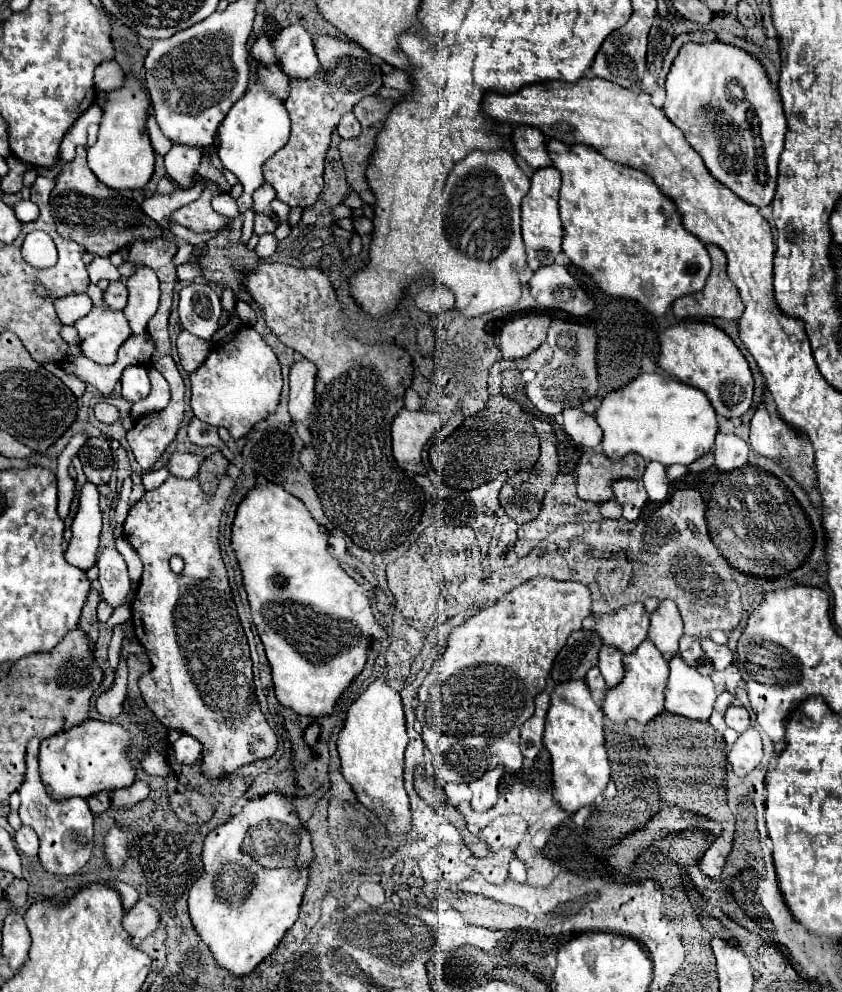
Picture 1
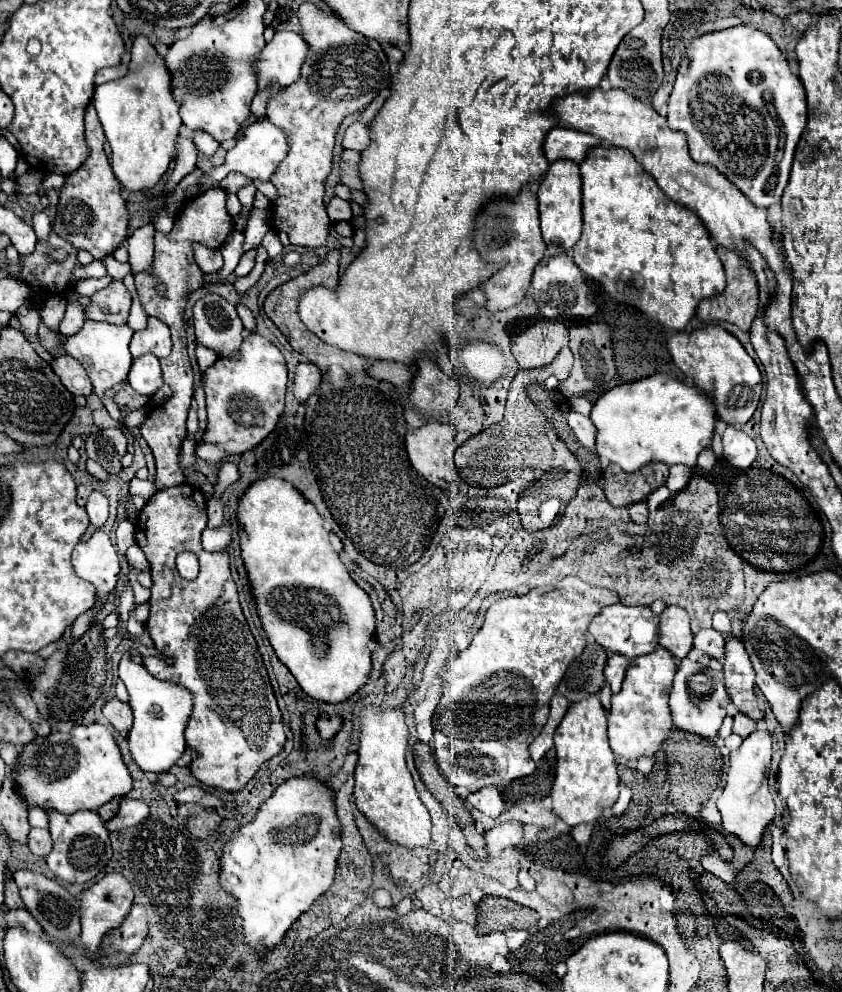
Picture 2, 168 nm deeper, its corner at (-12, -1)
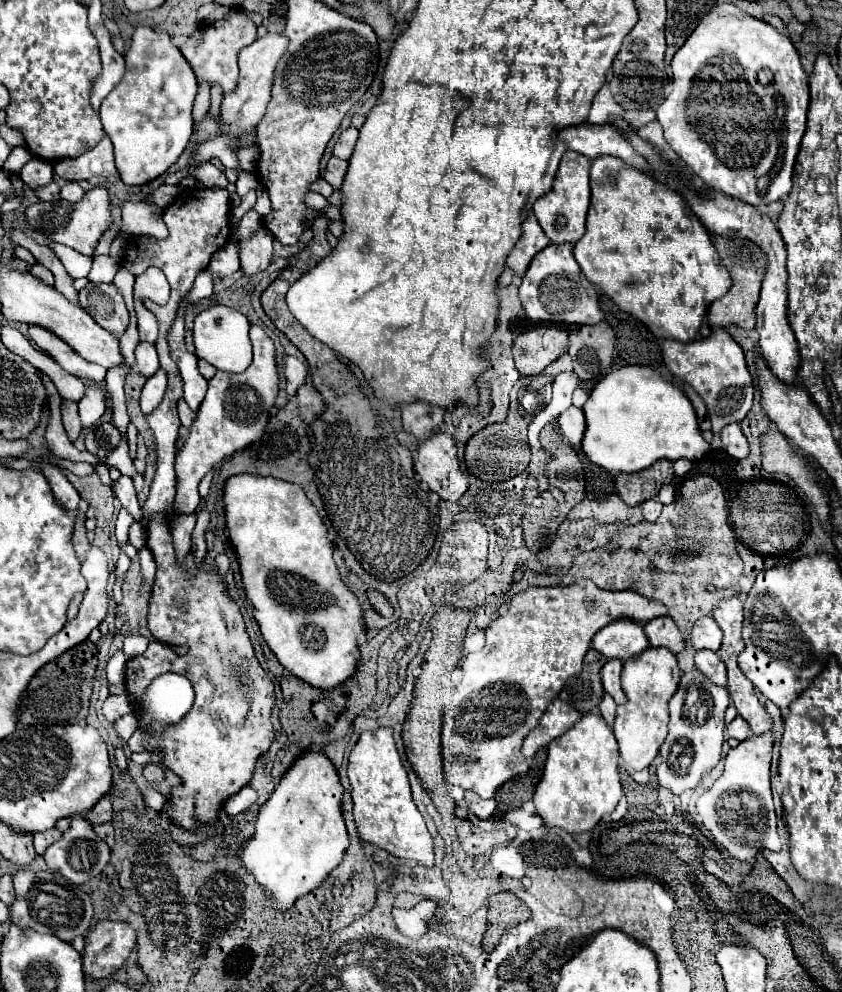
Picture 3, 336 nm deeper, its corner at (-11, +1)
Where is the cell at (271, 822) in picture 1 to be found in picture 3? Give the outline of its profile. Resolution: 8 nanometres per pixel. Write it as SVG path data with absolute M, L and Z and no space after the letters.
M307 752L295 760L295 764L275 786L271 798L259 808L255 834L241 846L239 860L255 876L257 884L267 894L267 902L273 910L289 910L295 904L295 900L319 888L343 860L343 854L349 846L349 836L341 816L341 796L343 786L329 758L321 752Z

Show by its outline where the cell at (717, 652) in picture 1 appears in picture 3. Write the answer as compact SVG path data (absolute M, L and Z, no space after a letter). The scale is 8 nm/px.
M703 616L695 622L691 630L691 642L697 650L713 650L717 652L721 648L721 628L717 622L709 616Z

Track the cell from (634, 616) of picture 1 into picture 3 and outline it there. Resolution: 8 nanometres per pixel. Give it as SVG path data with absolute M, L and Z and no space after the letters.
M617 618L593 636L591 648L605 654L605 658L619 658L625 662L649 648L643 626L643 622L633 618Z

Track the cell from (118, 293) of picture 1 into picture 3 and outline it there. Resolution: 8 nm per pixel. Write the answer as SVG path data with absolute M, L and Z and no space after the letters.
M89 284L79 292L83 310L111 334L123 334L129 322L123 296L115 284Z

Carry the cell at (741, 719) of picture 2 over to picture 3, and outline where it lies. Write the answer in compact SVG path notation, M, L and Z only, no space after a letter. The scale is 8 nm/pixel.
M737 716L737 718L727 726L727 732L729 732L729 736L733 736L733 738L737 738L737 740L745 740L745 738L751 736L749 724L747 724L741 716Z

